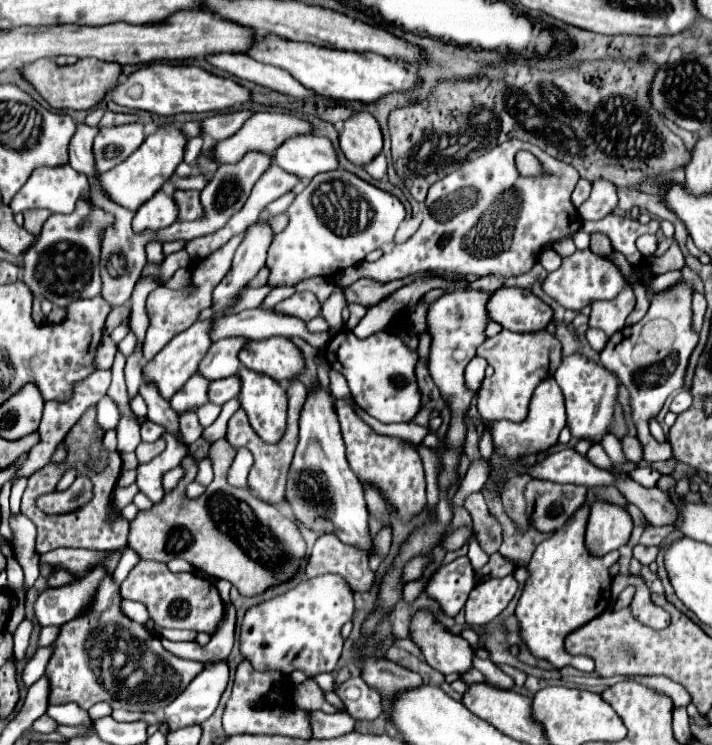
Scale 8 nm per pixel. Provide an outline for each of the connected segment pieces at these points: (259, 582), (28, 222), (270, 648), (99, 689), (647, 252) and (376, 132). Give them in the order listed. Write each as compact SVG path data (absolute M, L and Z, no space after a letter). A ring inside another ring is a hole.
M216 440L208 456L212 458L214 480L206 488L206 494L188 498L184 494L186 480L180 482L160 504L138 512L130 524L128 546L142 560L170 562L172 558L184 558L196 570L232 582L244 596L256 596L268 586L292 578L306 552L294 520L284 516L276 506L258 500L250 490L228 484L226 478L236 450L226 440Z
M40 208L24 212L24 228L26 228L30 234L36 236L36 232L40 232L42 224L48 220L50 214L52 214L50 210L40 210Z
M342 576L306 578L296 588L246 610L240 626L240 652L256 670L272 670L282 676L294 670L302 670L310 678L320 672L332 672L344 644L340 628L352 618L352 612L352 590Z
M106 578L90 610L62 626L46 676L50 678L50 704L76 702L88 710L96 702L108 702L112 708L160 714L202 668L202 662L170 654L146 626L122 616L118 586Z
M640 236L636 246L642 256L652 256L656 252L656 236Z
M368 112L348 118L340 134L340 150L354 166L364 168L382 152L382 132L378 122Z

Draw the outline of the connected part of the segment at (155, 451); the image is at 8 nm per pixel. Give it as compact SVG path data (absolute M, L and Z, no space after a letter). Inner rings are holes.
M156 440L156 442L152 442L152 444L140 442L140 446L136 448L135 454L138 456L138 462L140 462L140 464L146 464L146 462L150 462L152 458L156 458L164 448L166 448L164 440Z

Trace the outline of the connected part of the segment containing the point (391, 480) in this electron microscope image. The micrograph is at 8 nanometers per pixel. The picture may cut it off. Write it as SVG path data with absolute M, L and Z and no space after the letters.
M336 400L336 414L342 426L350 468L356 472L360 482L374 482L380 492L386 492L386 498L398 508L402 520L408 520L412 514L418 514L426 506L424 466L420 462L418 452L412 448L404 448L404 442L400 438L376 434L354 414L350 404L344 400Z

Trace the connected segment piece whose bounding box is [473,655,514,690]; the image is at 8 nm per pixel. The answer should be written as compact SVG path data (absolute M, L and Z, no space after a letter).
M475 655L473 666L484 674L486 682L492 684L492 686L498 686L498 688L504 688L504 690L510 690L514 686L514 680L510 676L506 676L502 670L498 670L498 666L490 660L482 660Z

